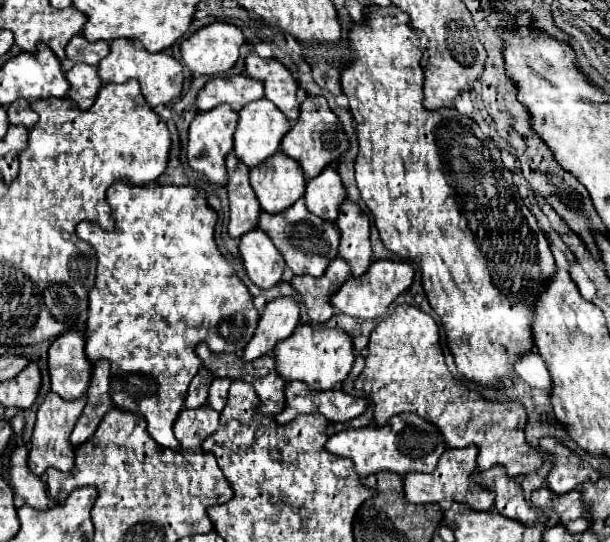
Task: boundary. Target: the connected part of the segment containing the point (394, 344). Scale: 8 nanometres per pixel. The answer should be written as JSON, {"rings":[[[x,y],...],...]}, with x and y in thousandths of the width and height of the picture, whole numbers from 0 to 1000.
{"rings":[[[659,559],[659,563],[646,566],[646,574],[616,600],[616,607],[607,618],[607,633],[603,633],[600,677],[597,677],[593,692],[587,696],[584,710],[597,721],[600,732],[607,732],[613,740],[613,747],[616,747],[613,773],[620,784],[630,784],[639,769],[656,766],[656,762],[682,762],[721,792],[721,799],[731,810],[731,825],[764,825],[770,817],[784,821],[784,828],[787,828],[784,865],[790,865],[790,869],[803,865],[810,858],[826,858],[836,880],[849,880],[849,876],[866,876],[866,873],[882,869],[892,854],[892,839],[885,832],[879,832],[875,825],[869,825],[869,817],[859,806],[859,788],[866,780],[859,747],[849,736],[843,736],[843,740],[793,736],[784,721],[774,725],[761,707],[744,699],[728,666],[715,592],[675,563]]]}

